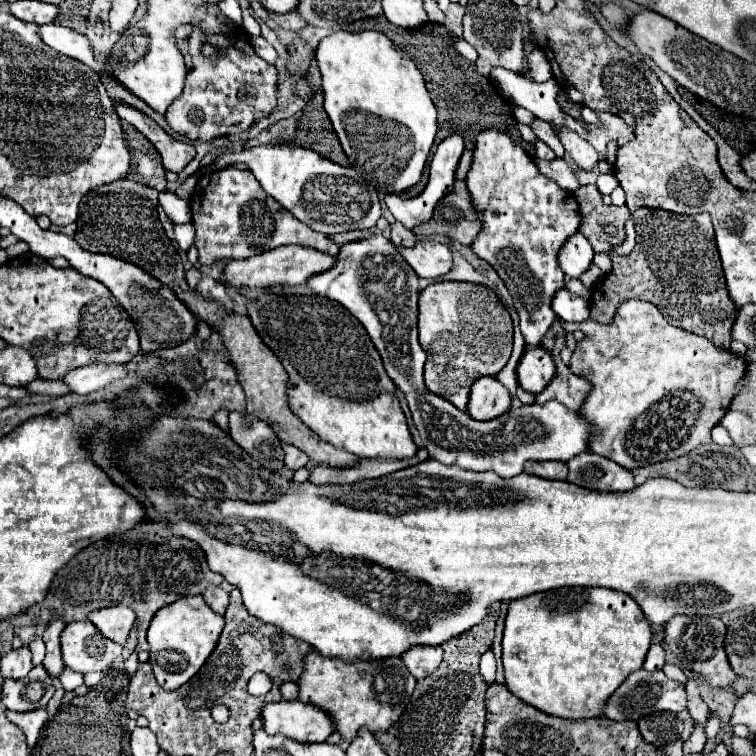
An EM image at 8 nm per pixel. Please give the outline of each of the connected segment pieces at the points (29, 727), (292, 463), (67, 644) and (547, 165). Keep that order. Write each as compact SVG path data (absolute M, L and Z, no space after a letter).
M44 707L44 709L34 709L32 713L30 713L30 711L26 711L26 713L8 711L6 717L24 731L28 745L34 747L34 743L36 743L38 737L40 737L40 731L44 729L44 725L46 725L46 721L48 721L48 711L46 711L46 707Z
M286 443L282 449L284 449L284 465L286 465L288 469L296 471L296 469L300 469L300 467L310 467L310 465L312 465L310 459L308 459L300 449L296 449L296 447L288 445L288 443Z
M72 621L60 635L64 665L78 673L106 671L122 651L122 645L106 639L90 621Z
M536 159L536 165L548 179L556 179L558 185L562 185L564 189L574 193L580 187L576 175L572 173L570 165L564 159L554 159L554 161L540 161L540 159Z

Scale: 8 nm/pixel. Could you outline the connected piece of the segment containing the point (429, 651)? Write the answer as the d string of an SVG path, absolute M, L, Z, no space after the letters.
M416 645L404 651L402 655L404 665L416 679L424 679L432 671L438 669L442 663L442 647L430 647L430 645Z

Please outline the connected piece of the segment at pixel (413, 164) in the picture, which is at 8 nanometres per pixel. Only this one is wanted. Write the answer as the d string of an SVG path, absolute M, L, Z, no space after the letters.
M336 31L322 39L316 47L316 61L322 73L324 109L338 133L342 149L356 169L378 193L402 193L420 183L426 159L436 137L436 107L426 91L422 73L384 33Z

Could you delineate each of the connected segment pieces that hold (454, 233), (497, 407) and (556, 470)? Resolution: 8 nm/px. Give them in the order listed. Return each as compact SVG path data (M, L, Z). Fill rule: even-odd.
M464 181L454 183L454 191L448 193L434 209L432 221L414 229L420 237L430 235L446 235L462 245L472 245L476 235L480 233L480 213L476 211L470 191Z
M494 377L474 381L468 397L466 413L476 421L490 421L510 409L510 393Z
M528 461L524 471L542 479L566 479L568 475L568 467L562 461Z

